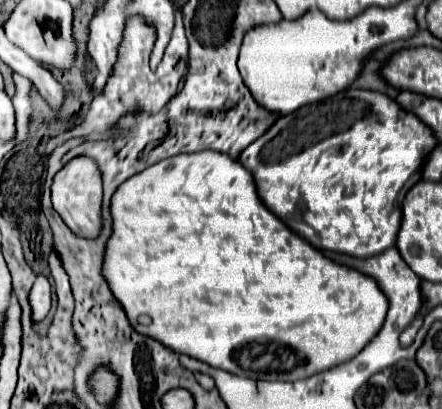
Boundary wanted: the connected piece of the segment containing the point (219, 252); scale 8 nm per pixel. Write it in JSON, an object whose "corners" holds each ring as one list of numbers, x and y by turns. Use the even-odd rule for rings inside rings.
{"corners":[[199,151,199,153,183,153,159,161,147,167,145,171,133,175,131,179,127,179,127,183,123,183,117,189,117,193,111,199,111,213,113,213,113,235,107,243,103,275,109,281,113,295,121,301,123,309,127,311,127,317,135,319,133,323,137,331,161,341,163,345,171,347,177,353,191,355,199,361,211,363,213,367,225,369,241,377,265,379,265,381,307,379,313,377,315,373,323,373,333,365,341,365,343,361,355,357,361,349,365,349,365,345,375,337,375,333,379,333,387,317,387,297,383,297,383,291,379,289,379,285,375,285,375,279,365,273,359,273,357,269,335,263,333,259,325,257,319,249,315,249,315,245,311,245,309,241,299,237,293,229,289,229,281,219,275,219,275,213,271,213,261,201,253,175,229,155,217,151],[141,315,149,315,153,323,137,325,137,319]]}

